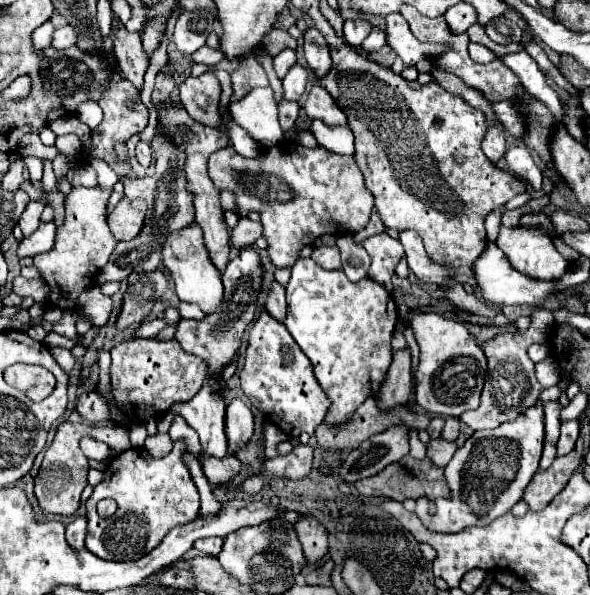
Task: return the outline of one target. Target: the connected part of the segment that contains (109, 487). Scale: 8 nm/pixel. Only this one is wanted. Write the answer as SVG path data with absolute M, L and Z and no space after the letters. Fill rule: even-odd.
M176 441L166 457L156 459L144 447L134 447L116 455L108 463L102 483L94 487L92 497L86 501L86 549L90 553L108 561L136 561L156 549L168 531L198 517L200 495L186 465L182 463L184 451L186 445ZM106 497L112 497L118 503L118 511L110 519L102 519L96 513L96 503Z

